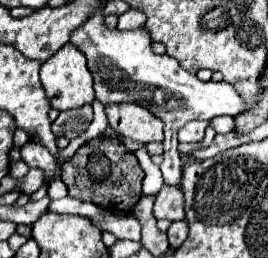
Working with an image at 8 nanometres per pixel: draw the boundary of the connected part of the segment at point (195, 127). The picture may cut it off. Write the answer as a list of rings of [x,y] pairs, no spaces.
[[[190,121],[178,131],[178,141],[180,143],[198,143],[204,139],[206,127],[208,127],[206,121]]]

